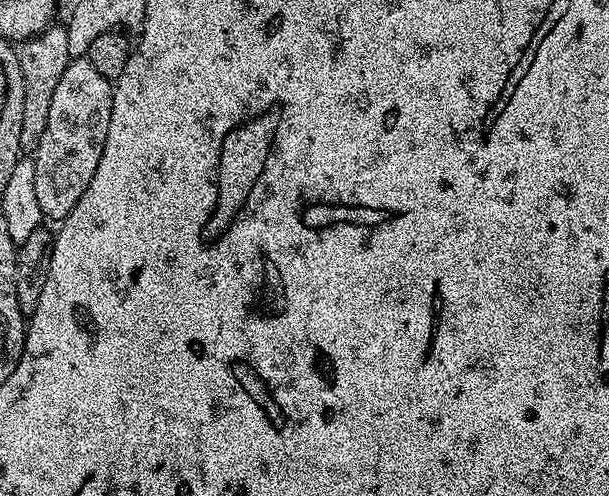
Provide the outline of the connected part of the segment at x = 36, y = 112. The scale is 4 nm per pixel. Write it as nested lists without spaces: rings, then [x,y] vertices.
[[[65,26],[46,27],[39,35],[25,40],[17,48],[17,53],[20,73],[24,77],[24,121],[20,129],[20,145],[23,152],[33,153],[38,148],[40,133],[44,133],[44,125],[48,125],[48,108],[52,105],[52,92],[72,58],[68,53],[68,33]]]

